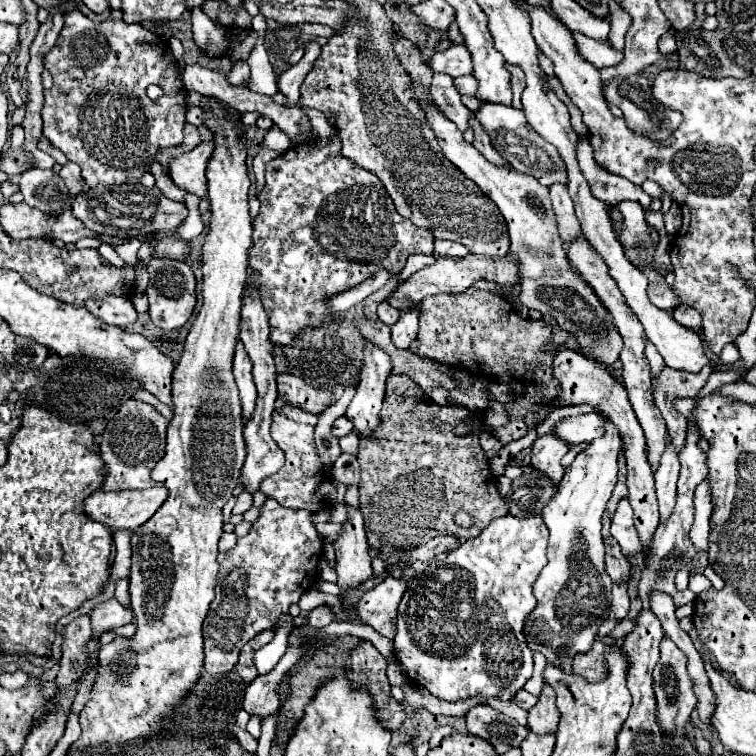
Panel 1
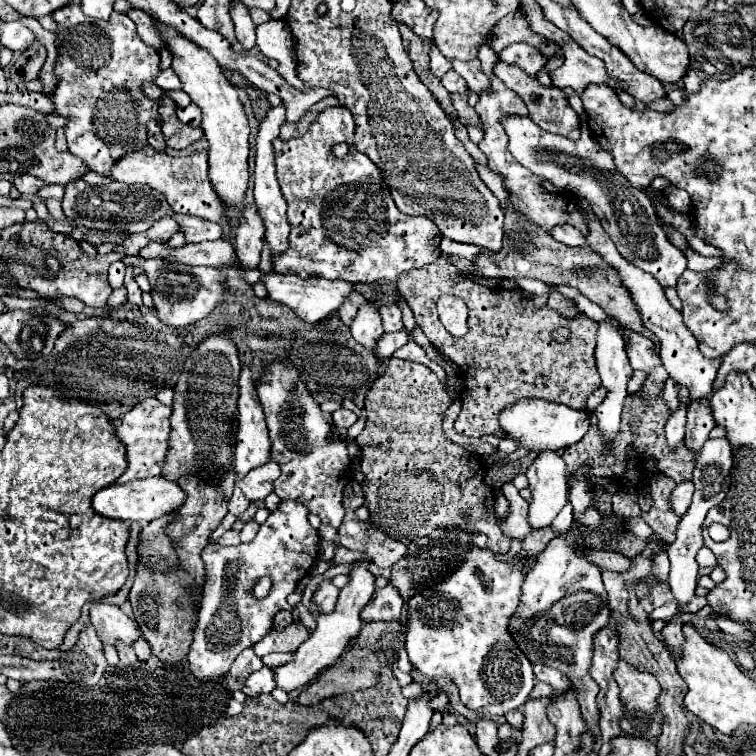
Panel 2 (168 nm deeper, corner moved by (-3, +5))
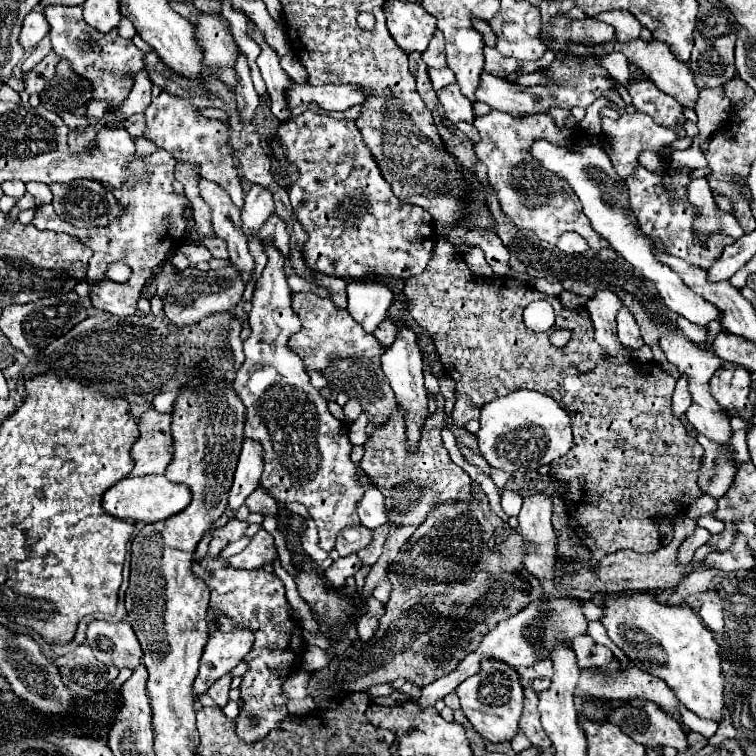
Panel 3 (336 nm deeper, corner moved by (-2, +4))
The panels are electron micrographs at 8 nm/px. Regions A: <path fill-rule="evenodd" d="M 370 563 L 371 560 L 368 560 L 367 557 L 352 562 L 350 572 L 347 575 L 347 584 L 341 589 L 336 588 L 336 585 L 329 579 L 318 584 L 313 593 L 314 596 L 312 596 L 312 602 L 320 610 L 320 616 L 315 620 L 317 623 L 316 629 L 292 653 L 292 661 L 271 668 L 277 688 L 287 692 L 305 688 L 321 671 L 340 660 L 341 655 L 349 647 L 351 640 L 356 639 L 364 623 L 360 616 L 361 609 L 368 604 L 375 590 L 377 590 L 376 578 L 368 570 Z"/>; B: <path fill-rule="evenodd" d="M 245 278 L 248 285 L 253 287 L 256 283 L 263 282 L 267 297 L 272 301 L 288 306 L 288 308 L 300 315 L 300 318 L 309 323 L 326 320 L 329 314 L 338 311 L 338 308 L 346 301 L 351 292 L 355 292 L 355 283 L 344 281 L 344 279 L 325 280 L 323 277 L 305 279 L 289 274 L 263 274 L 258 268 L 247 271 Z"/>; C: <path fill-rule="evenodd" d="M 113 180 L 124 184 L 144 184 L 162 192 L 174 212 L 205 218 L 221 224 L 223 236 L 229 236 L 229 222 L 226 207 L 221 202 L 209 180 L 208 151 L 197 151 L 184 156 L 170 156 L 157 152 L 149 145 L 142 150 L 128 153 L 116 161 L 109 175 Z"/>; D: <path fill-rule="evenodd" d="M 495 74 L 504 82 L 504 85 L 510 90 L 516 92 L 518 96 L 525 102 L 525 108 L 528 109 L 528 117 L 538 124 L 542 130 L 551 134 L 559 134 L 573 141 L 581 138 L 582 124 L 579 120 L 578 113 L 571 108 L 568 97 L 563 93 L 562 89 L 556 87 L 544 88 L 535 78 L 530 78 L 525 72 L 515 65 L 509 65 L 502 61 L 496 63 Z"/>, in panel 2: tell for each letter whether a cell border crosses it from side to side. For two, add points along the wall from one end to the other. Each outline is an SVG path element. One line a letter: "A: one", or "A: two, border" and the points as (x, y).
A: two, border (340, 589), (334, 608), (329, 613), (320, 615)
B: one
C: one
D: one

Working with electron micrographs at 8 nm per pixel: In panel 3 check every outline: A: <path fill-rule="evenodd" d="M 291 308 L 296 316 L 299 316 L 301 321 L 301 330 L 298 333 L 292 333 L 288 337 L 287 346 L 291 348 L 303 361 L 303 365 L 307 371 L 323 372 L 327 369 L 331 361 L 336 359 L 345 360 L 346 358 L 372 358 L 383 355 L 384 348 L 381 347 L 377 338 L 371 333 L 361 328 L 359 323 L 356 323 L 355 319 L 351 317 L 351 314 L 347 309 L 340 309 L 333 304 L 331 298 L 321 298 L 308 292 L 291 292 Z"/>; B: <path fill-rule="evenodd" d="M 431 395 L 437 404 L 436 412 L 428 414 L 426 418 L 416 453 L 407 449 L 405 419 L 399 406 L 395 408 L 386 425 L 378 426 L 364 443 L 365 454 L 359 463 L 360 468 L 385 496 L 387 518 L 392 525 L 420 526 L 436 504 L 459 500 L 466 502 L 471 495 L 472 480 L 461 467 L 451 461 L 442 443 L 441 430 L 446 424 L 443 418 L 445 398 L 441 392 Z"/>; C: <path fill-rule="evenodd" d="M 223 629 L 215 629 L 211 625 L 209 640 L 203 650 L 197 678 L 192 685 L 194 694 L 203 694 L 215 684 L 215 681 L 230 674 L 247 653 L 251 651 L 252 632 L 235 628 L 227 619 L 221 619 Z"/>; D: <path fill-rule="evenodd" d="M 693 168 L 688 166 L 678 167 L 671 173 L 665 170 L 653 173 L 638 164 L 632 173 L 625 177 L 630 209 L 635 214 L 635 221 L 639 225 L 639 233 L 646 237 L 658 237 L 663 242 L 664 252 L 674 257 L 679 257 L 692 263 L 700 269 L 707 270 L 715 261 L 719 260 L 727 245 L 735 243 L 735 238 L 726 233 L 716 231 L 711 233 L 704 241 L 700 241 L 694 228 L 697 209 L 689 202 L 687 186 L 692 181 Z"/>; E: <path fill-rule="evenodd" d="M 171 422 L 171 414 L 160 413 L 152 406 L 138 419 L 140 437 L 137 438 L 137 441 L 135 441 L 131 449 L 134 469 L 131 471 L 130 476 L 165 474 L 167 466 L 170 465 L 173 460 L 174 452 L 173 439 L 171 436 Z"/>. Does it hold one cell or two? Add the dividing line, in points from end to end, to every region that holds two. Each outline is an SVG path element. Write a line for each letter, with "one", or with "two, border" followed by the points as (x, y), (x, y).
A: one
B: one
C: one
D: one
E: one

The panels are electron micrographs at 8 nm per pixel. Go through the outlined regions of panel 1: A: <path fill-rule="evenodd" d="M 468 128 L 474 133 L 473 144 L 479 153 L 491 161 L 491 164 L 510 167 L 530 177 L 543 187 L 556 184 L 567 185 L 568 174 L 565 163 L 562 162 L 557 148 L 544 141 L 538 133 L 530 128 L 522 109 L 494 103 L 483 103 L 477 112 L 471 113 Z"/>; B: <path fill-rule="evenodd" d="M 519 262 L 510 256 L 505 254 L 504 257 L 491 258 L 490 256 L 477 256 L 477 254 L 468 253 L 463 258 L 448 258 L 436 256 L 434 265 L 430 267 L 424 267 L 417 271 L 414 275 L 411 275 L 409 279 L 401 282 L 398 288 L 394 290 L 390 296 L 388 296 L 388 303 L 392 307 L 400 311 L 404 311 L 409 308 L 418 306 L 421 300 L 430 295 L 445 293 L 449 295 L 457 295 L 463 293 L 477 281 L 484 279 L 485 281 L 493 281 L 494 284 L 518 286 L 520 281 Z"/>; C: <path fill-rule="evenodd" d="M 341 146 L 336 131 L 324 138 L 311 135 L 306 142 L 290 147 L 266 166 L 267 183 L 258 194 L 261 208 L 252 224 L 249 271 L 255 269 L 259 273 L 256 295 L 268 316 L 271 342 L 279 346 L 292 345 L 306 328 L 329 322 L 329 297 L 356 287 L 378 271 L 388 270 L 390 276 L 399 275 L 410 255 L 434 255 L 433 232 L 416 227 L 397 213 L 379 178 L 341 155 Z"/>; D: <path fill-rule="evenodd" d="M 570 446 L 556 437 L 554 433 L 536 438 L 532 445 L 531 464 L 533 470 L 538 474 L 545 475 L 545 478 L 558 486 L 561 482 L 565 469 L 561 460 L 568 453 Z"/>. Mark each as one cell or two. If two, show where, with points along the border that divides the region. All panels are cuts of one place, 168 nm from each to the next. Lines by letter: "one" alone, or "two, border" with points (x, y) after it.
A: two, border (474, 113), (473, 115), (490, 137), (494, 148), (509, 166)
B: one
C: one
D: one

